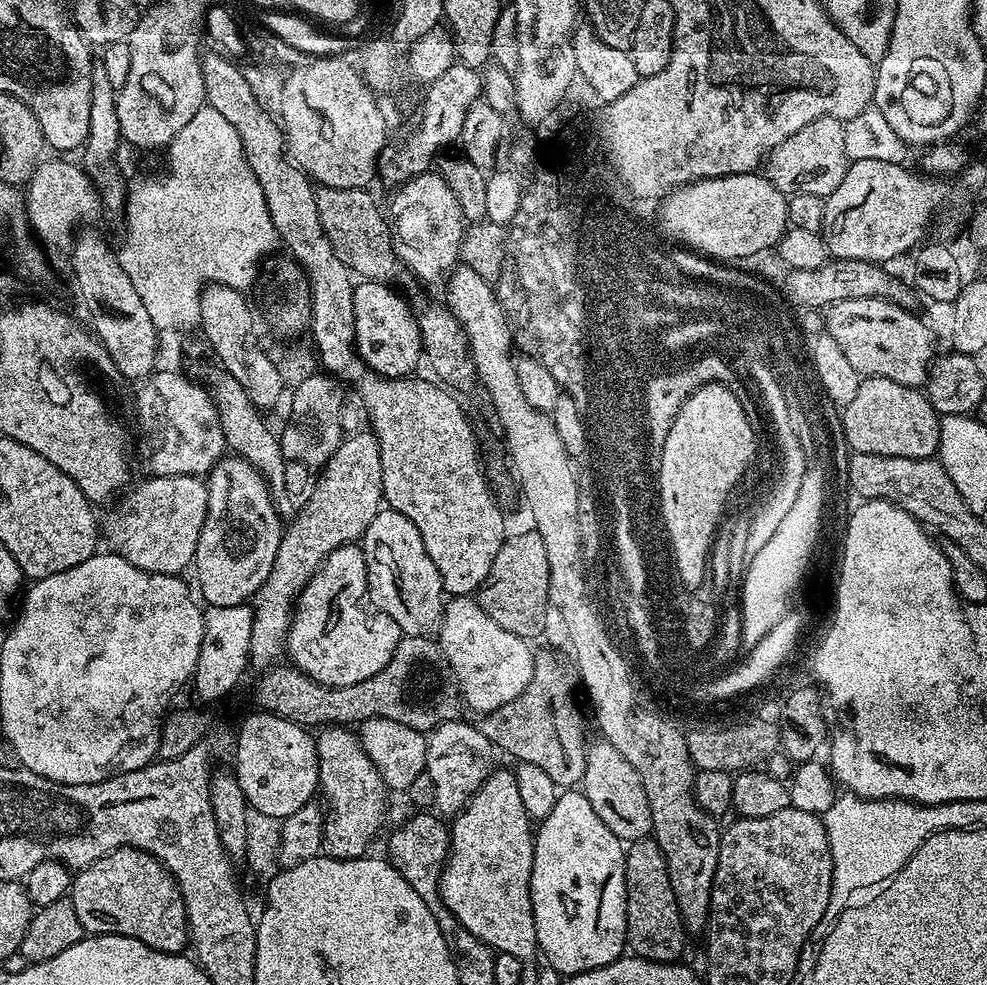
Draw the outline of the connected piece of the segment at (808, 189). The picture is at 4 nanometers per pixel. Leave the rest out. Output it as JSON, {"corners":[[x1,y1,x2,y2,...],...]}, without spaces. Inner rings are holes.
{"corners":[[823,116,780,143,765,159,764,175,780,191,801,190,806,194,826,197,832,193,832,189,823,188,823,180,828,180,835,187,840,177,846,174,849,163,844,154,844,129,841,121]]}

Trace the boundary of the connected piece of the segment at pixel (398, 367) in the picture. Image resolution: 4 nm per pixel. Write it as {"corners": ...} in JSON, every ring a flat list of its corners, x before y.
{"corners":[[364,278,353,287,354,322,352,335,360,357,369,368,389,378,403,378,417,370,418,329,416,313,407,299,403,300,383,279]]}

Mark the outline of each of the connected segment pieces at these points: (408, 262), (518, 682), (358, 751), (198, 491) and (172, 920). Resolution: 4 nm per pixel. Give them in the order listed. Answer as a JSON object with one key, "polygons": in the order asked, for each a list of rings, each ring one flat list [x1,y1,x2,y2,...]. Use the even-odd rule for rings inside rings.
{"polygons":[[[429,170,405,181,395,192,388,214,396,257,418,279,428,284,441,279,441,283,457,267,466,231,466,221,452,188,439,171]],[[457,596,447,601,444,609,444,621,438,629,438,643,444,651,448,665,452,667,452,674,460,685,460,694,465,705,468,704,479,714,487,714,506,706,506,702,514,702,522,690,530,682,534,674,534,648,527,639,512,634,510,630,504,630,498,626,486,610,475,599,466,596]],[[324,726,314,739,320,767,319,791,322,796,324,792,326,805,323,851,336,860,361,859,384,824,389,796,386,785,355,731,344,726]],[[152,476,147,479,119,497,120,505,109,514,108,525,105,528,103,525,103,539,104,536,108,539,107,547,111,551,124,556,126,562,138,566,138,570,180,576,183,568,196,559,198,538,208,509,207,483,198,476]],[[122,847,79,869,72,881,70,898,85,933,134,938,159,952,180,954,189,947,186,906,176,880,142,850]]]}

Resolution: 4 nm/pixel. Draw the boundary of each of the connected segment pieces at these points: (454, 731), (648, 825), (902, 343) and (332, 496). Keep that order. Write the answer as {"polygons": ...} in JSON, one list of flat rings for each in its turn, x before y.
{"polygons":[[[467,719,448,720,439,724,427,733,426,754,428,763,426,771,434,782,435,811,441,817,452,818,464,809,470,802,472,795,486,782,486,778,494,771,492,752,494,745,486,734,480,732,475,723,467,724]],[[596,738,588,744,586,770,582,781,584,797,594,806,594,814,610,826,610,834,614,834,622,842,646,840,652,836,652,815,650,802,646,798,646,786,642,786,642,778,638,778,638,770,626,762,610,741]],[[863,296,831,305,826,312,828,317,824,320,828,328,824,328,827,335,838,342,842,354,850,358,850,366,854,366,861,377,890,378,890,382,898,382,907,388,920,388,927,385,928,374,937,352,931,330,916,314,915,311,899,308,888,300]],[[364,430,357,436,345,435,341,440,338,450,319,469,316,485,308,496,308,501,303,501,302,507,296,515,291,517,292,524,283,529,278,554,274,554,274,566,270,566,270,574,266,574,266,582,252,597,250,603,253,607,254,630,250,630,250,654,248,655,253,669,268,670,277,663,279,656,283,657,288,642,288,631,292,625,292,613,294,605,300,599,300,592,310,578,321,566,324,559,334,550,338,550,343,544,355,544,363,537,366,526,374,522,374,518,385,507,384,491,382,490,382,454,378,450,378,442,371,431]]]}

